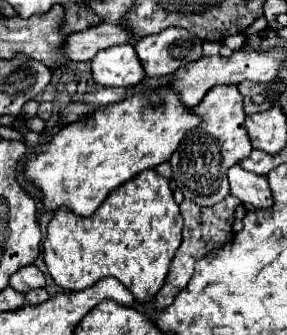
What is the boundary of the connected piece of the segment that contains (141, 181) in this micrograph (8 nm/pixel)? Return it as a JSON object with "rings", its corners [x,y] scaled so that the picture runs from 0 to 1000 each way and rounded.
{"rings":[[[505,504],[456,540],[394,564],[317,648],[261,648],[213,618],[164,672],[150,767],[171,821],[233,869],[282,869],[359,827],[401,827],[512,904],[561,863],[589,785],[631,731],[638,648],[603,594],[589,540],[540,504]]]}

